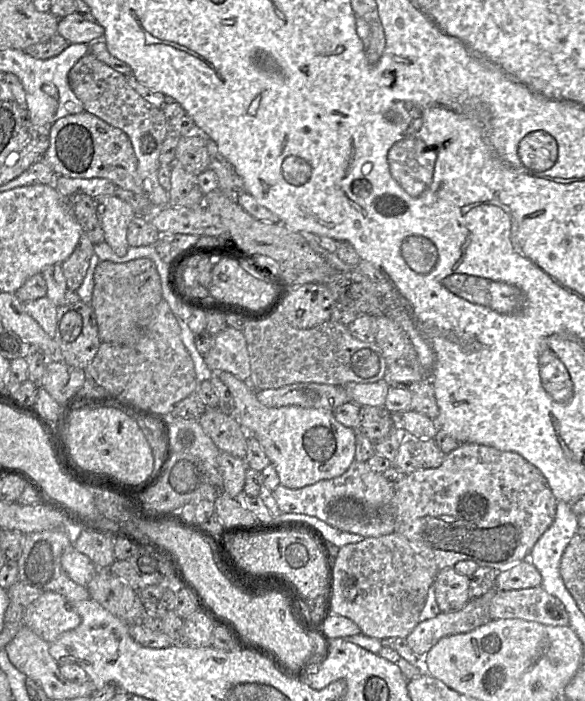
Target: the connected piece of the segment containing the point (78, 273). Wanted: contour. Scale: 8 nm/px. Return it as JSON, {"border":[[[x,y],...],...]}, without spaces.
{"border":[[[83,232],[72,254],[61,264],[67,288],[76,291],[82,284],[91,257],[94,255],[94,243]]]}

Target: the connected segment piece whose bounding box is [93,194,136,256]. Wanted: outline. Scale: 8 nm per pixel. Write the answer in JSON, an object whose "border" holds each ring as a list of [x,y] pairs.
{"border":[[[115,194],[93,198],[96,198],[99,204],[104,242],[118,256],[124,256],[130,247],[127,242],[127,229],[131,220],[136,216],[133,208]]]}

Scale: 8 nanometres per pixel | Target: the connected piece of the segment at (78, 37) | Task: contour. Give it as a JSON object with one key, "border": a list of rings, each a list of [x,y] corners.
{"border":[[[78,12],[59,20],[58,34],[70,43],[91,44],[103,40],[104,28],[95,20],[87,20]]]}

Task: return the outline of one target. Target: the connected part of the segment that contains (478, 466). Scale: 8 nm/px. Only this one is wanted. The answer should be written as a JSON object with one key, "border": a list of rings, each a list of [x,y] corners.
{"border":[[[475,443],[460,444],[437,468],[404,475],[394,488],[395,532],[434,561],[439,571],[454,568],[460,561],[473,561],[499,572],[527,560],[535,543],[553,523],[558,504],[544,475],[521,455]]]}

